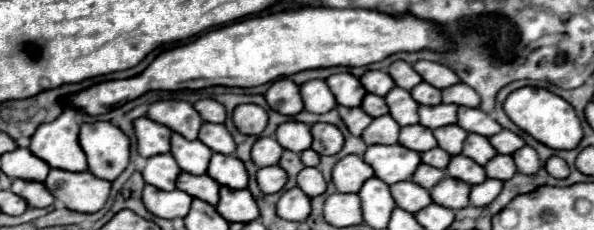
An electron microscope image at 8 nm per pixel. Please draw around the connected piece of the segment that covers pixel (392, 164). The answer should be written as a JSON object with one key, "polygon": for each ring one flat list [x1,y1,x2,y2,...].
{"polygon":[[400,144,394,146,368,146,364,162,374,168,374,176,386,184,396,184,402,180,412,180,414,170,420,164,420,154,406,150]]}

